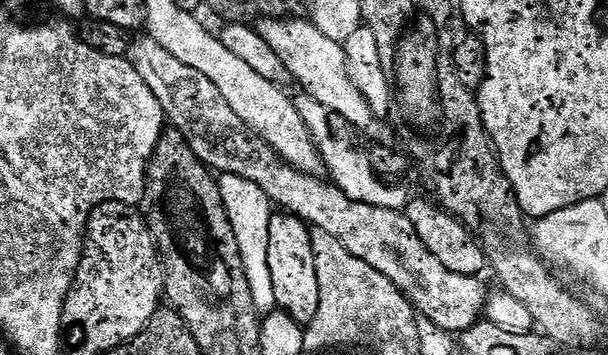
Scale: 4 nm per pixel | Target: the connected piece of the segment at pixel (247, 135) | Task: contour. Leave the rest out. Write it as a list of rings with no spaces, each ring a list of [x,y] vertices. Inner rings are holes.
[[[148,33],[138,34],[137,39],[132,38],[126,53],[126,60],[131,63],[135,71],[142,76],[151,93],[163,107],[166,122],[177,128],[186,137],[189,146],[197,158],[208,166],[211,171],[218,174],[233,174],[234,176],[247,179],[261,187],[261,190],[269,197],[272,204],[285,210],[293,216],[300,218],[305,224],[321,229],[333,235],[343,243],[343,247],[356,258],[363,259],[381,275],[391,279],[402,294],[414,305],[414,308],[426,319],[431,320],[441,330],[454,335],[460,335],[465,330],[476,324],[481,317],[489,296],[489,289],[486,289],[482,278],[478,276],[458,275],[450,271],[440,263],[439,259],[432,255],[431,251],[424,246],[422,239],[415,232],[415,227],[408,216],[402,210],[385,207],[374,207],[370,204],[353,201],[344,192],[328,180],[321,181],[321,177],[303,172],[293,165],[285,163],[277,152],[265,140],[262,139],[253,129],[243,123],[243,119],[235,114],[235,111],[228,106],[227,99],[220,94],[219,87],[207,78],[207,75],[200,74],[195,67],[189,67],[176,59],[169,51],[163,49],[159,43]]]

